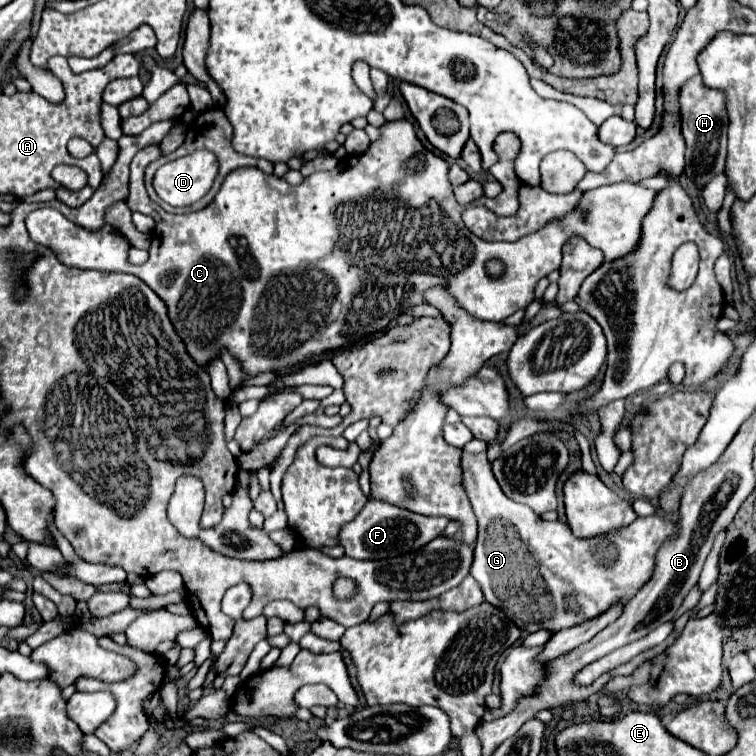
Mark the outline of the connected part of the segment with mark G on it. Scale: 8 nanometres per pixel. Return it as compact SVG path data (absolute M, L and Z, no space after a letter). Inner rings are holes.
M462 454L462 470L464 470L464 488L472 502L472 508L478 518L478 540L474 548L474 562L470 568L472 578L482 586L484 598L500 608L514 624L518 624L524 632L536 630L552 630L558 632L562 628L570 628L574 624L586 622L602 612L606 612L614 602L628 602L638 588L652 576L654 554L660 544L676 532L676 524L664 516L646 516L636 518L622 532L614 532L612 536L596 536L590 540L574 538L572 530L562 522L546 522L536 512L532 512L524 504L512 502L500 490L494 474L490 472L490 464L486 454Z

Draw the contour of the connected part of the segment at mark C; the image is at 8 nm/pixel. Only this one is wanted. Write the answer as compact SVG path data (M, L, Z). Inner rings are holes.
M398 120L388 122L380 132L380 140L372 142L364 154L352 156L342 164L344 170L316 172L314 176L308 176L302 186L288 186L286 180L266 176L258 168L236 168L226 176L214 202L200 212L180 216L168 214L160 206L156 207L157 204L148 197L144 170L150 162L161 157L161 152L157 144L143 148L130 164L129 195L126 200L132 212L150 214L156 220L150 244L150 260L142 266L128 262L130 242L110 224L104 224L98 232L90 232L88 228L72 224L52 208L40 208L30 214L30 238L38 244L54 248L58 258L68 266L128 272L138 276L162 298L174 330L182 338L190 358L200 368L206 368L212 360L222 356L222 350L228 350L242 364L242 372L252 378L260 372L298 368L314 362L326 352L344 350L364 338L380 336L386 330L386 324L390 324L398 312L406 312L416 306L410 298L412 286L406 284L406 280L410 280L414 270L420 268L422 276L426 276L422 284L430 284L430 288L444 286L470 316L478 320L500 322L516 310L526 308L534 300L536 282L560 266L562 246L572 236L582 236L590 246L602 250L607 262L632 252L640 238L640 222L652 208L656 196L654 190L630 182L600 186L596 190L584 192L572 212L550 220L550 224L536 230L534 234L528 234L516 242L486 242L468 232L462 224L460 216L466 208L454 200L452 184L448 180L450 164L422 146L422 142L416 138L414 126L408 120ZM432 200L442 212L430 212L428 202ZM490 260L500 260L504 264L502 276L488 276L486 264Z

